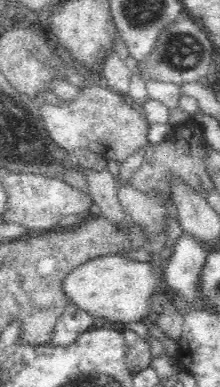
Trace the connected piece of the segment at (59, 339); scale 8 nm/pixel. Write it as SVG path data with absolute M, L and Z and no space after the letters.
M70 303L55 325L55 331L47 345L52 347L71 345L82 333L108 325L108 320L94 317L86 310Z

